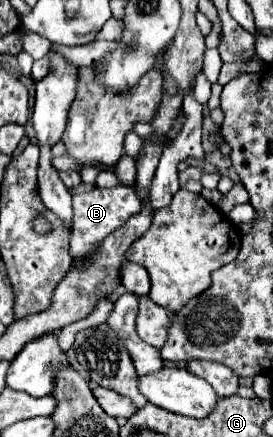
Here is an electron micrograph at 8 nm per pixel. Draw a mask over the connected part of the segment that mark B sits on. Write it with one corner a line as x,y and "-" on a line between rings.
115,186
115,188
93,188
85,194
73,196
73,228
71,228
71,256
81,258
89,250
93,250
107,234
111,234
115,228
119,228
125,218
131,214
137,214
141,208
141,202
137,200
137,194
133,188
127,186

